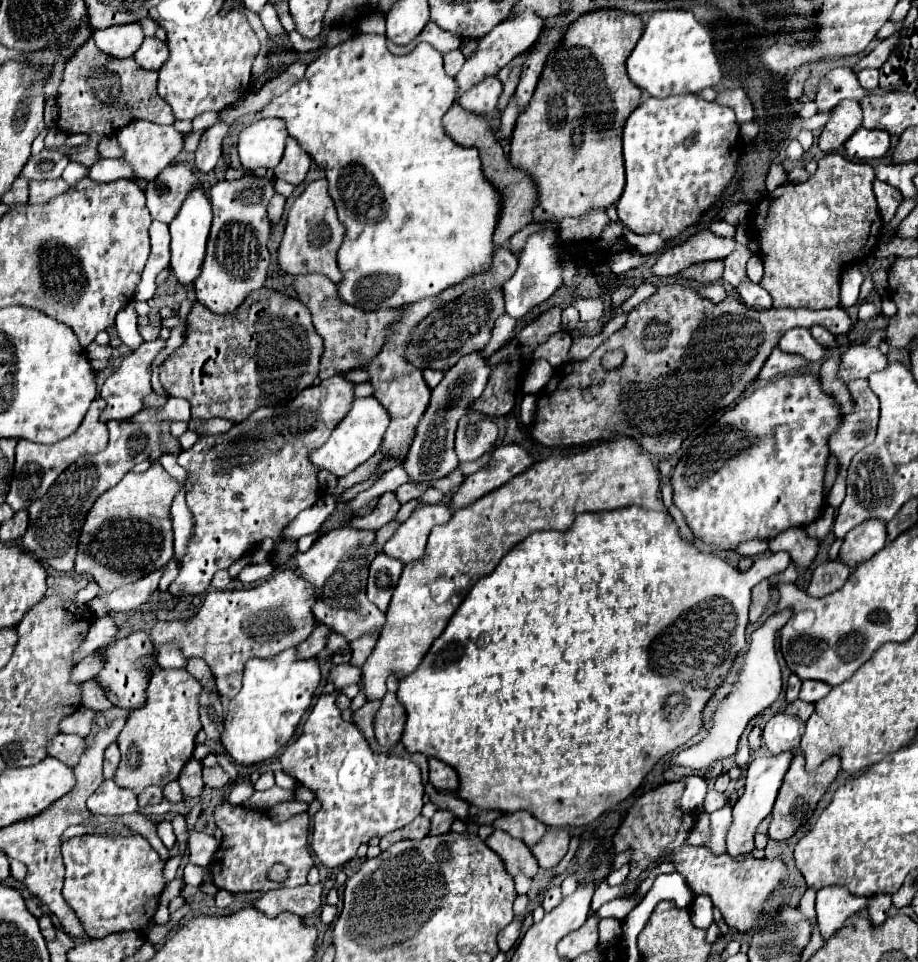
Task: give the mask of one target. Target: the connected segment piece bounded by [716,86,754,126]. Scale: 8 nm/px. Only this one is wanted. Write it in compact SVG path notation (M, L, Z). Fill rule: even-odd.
M732 88L732 90L722 90L718 92L716 98L718 104L722 106L730 106L736 112L736 122L738 126L742 126L744 122L750 122L754 118L753 105L750 102L744 88Z

